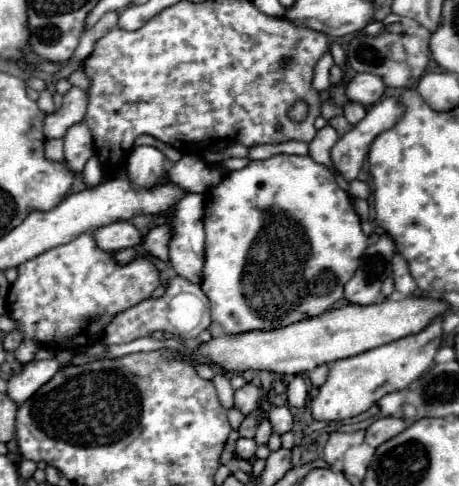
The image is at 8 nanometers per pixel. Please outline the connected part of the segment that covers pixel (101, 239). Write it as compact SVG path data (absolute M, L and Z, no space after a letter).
M112 222L106 226L100 226L92 232L96 246L104 252L118 252L122 248L130 248L140 244L142 234L130 224L130 222Z

